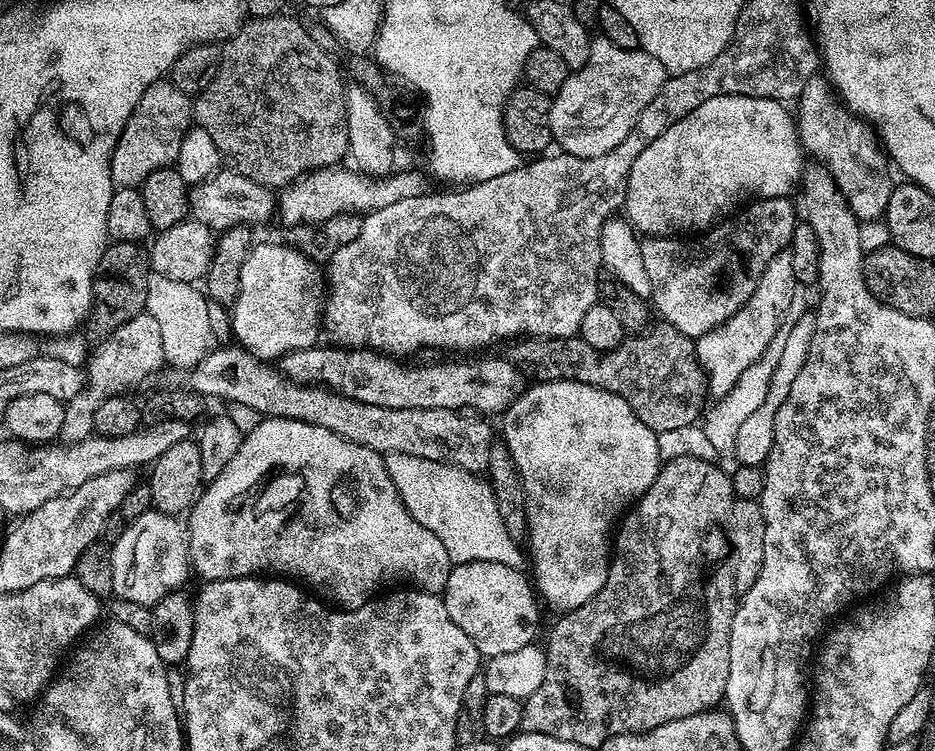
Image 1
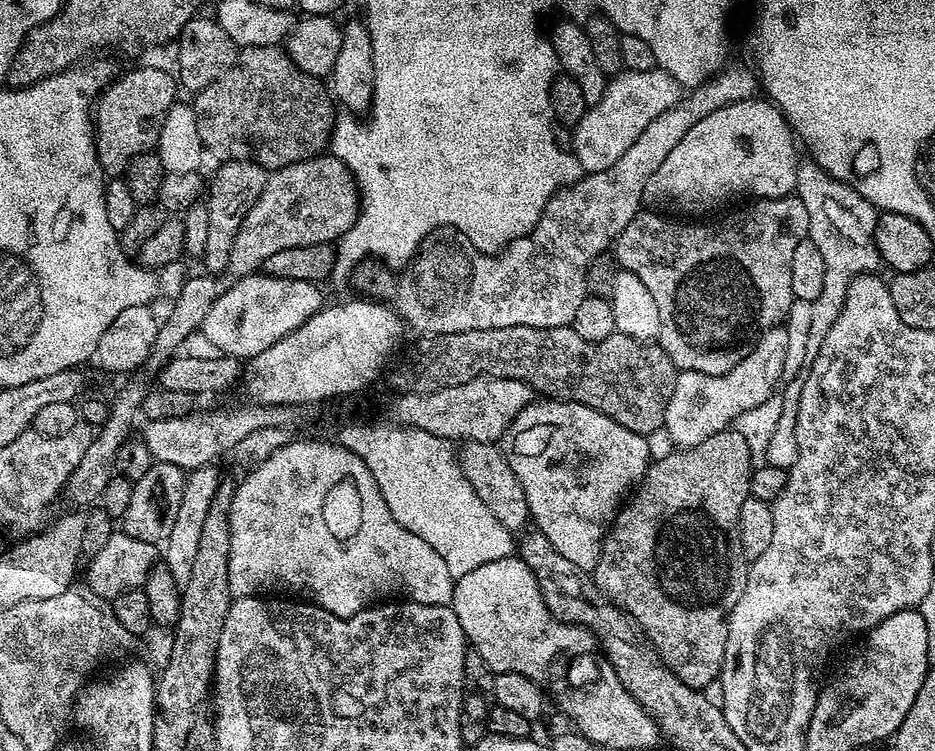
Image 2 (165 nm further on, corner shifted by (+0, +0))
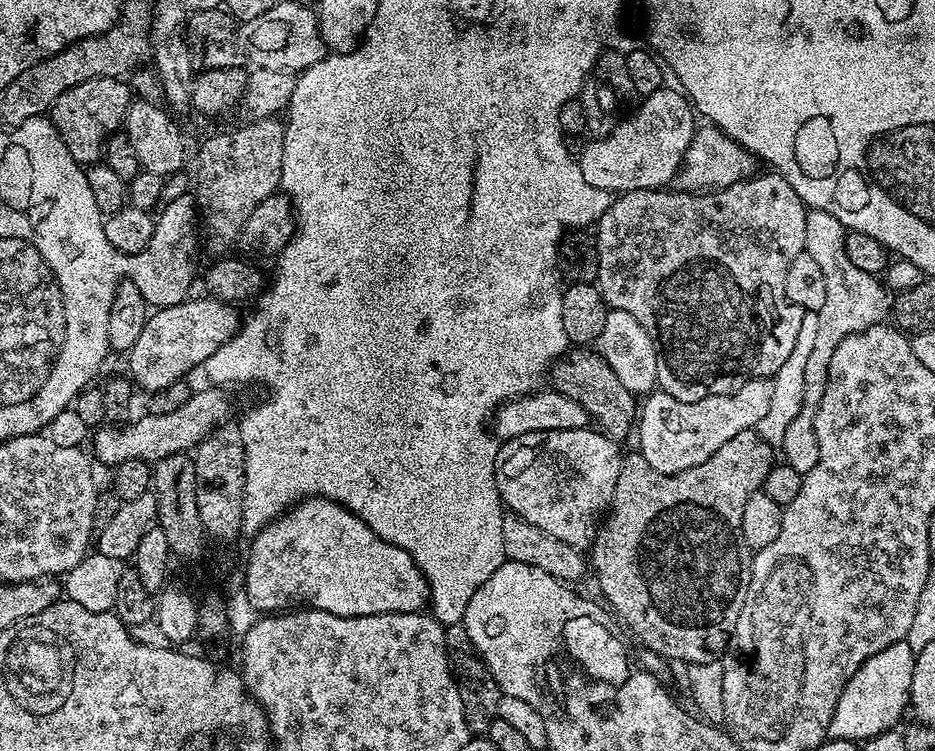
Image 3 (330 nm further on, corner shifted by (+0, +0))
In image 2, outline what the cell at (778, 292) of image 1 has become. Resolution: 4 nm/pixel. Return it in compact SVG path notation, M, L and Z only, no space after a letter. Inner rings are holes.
M787 327L768 329L756 341L754 350L734 370L724 376L703 376L697 372L677 371L674 390L668 399L664 415L663 431L673 440L677 449L693 448L698 442L706 442L710 434L731 429L736 419L754 406L762 406L781 387L785 379L784 367L788 364Z

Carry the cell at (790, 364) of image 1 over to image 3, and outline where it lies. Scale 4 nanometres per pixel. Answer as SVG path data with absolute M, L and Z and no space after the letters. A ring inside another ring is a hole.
M819 210L809 211L806 218L805 249L818 262L822 270L822 278L826 278L826 302L822 310L816 313L818 326L811 333L812 344L807 345L806 378L804 379L804 393L802 404L794 422L786 429L786 436L782 438L779 451L784 452L783 463L794 466L801 474L809 472L818 462L818 444L814 434L814 414L818 410L818 402L822 400L822 390L826 388L830 357L851 332L861 332L872 324L887 321L890 316L890 292L877 277L866 274L866 270L858 270L858 266L850 263L844 250L846 229L834 218L834 214Z

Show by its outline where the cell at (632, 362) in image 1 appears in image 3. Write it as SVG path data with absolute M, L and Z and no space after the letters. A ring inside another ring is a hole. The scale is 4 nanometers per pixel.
M572 350L560 357L550 369L551 387L566 398L574 398L588 411L599 431L609 435L613 440L623 441L628 431L633 431L638 420L638 400L622 382L618 382L618 374L610 370L610 366L600 357L596 350Z

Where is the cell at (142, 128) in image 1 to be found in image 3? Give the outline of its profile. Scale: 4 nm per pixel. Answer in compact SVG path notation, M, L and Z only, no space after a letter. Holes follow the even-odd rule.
M115 76L87 80L62 93L51 106L50 119L66 150L70 150L70 158L74 158L74 162L81 166L101 163L105 140L112 133L121 131L133 101L132 88Z

